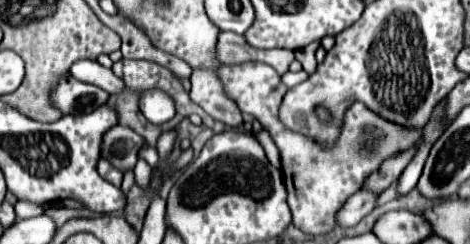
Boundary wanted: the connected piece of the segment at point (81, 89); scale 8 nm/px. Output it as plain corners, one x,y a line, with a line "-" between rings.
65,75
53,91
53,103
65,115
83,115
95,111
95,107
99,105
107,105
107,101
109,93
105,93
97,85
81,83
71,75

